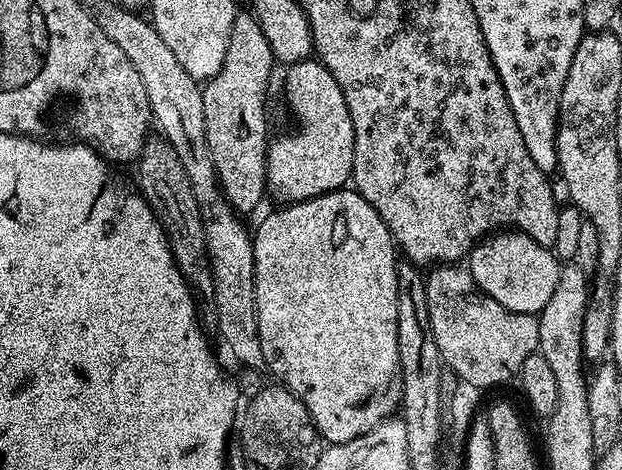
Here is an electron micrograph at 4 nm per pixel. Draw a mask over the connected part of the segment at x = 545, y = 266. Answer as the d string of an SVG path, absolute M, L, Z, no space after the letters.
M497 231L473 246L467 254L467 273L480 292L486 293L507 311L540 315L547 307L555 283L559 283L562 262L553 249L544 249L526 233Z

